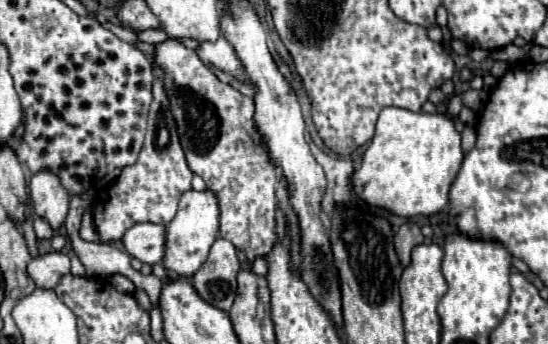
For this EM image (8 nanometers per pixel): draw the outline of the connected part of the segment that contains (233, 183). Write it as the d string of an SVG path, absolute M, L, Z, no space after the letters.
M167 40L159 44L155 48L155 60L165 70L165 88L169 94L169 102L173 106L173 116L177 118L179 138L187 156L187 164L195 174L199 174L205 180L207 188L217 194L217 200L221 206L219 234L225 240L233 242L237 250L243 250L247 256L247 262L253 262L257 256L267 254L277 240L277 234L275 234L275 210L277 210L275 182L277 178L253 122L255 104L251 98L245 98L243 94L233 90L229 84L219 82L217 76L197 58L197 54L179 42Z

